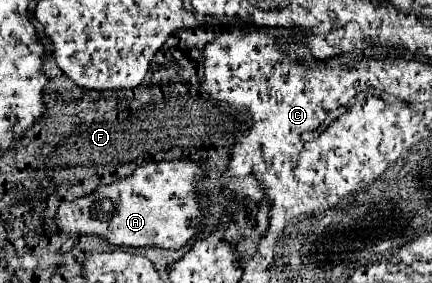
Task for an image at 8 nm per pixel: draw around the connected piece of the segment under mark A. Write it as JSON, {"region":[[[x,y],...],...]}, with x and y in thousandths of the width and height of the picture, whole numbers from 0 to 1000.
{"region":[[[340,572],[294,629],[275,629],[220,678],[146,714],[127,792],[150,827],[238,834],[262,869],[424,876],[451,827],[465,721],[451,693],[451,622],[470,615],[451,572]]]}

